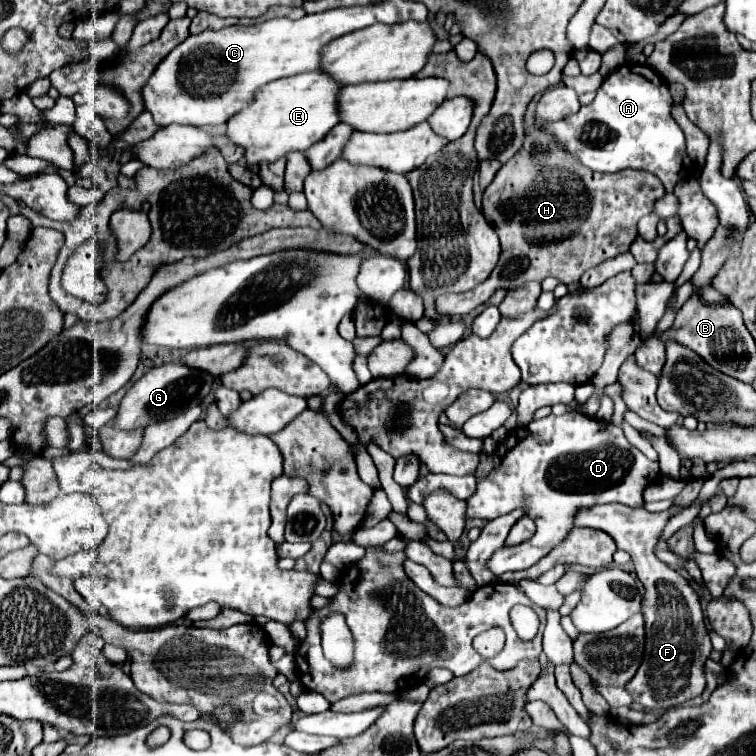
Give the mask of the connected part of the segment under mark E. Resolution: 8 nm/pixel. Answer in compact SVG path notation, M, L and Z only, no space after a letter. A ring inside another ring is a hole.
M309 71L271 81L255 91L251 105L227 121L225 137L231 145L243 147L243 159L247 167L259 167L261 163L273 163L281 157L287 157L293 151L305 151L339 123L339 111L335 103L339 89L341 85L321 71Z

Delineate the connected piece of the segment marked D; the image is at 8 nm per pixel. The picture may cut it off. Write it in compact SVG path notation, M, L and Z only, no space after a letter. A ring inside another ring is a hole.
M579 411L531 421L523 439L519 437L519 427L509 431L497 445L493 459L497 463L493 463L491 473L477 479L475 495L467 499L467 517L495 519L513 509L523 509L537 523L533 539L515 547L503 547L487 561L487 569L495 577L535 565L573 529L573 515L579 507L615 501L641 507L643 489L659 477L659 463L629 445L619 427L589 419Z

